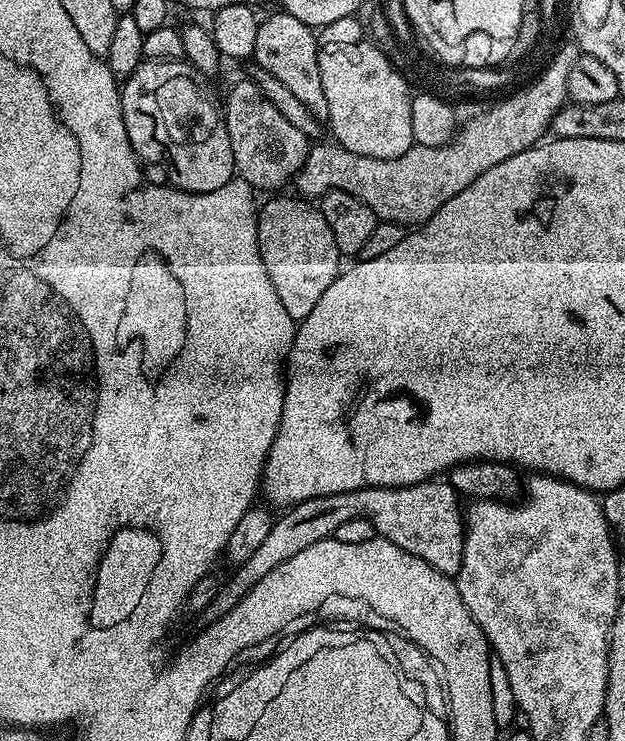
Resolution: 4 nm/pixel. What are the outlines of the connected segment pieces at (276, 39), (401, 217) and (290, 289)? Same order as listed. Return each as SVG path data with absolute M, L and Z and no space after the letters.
M276 10L273 16L263 17L258 26L255 63L270 73L278 82L283 82L287 89L322 122L328 119L326 94L322 91L322 78L318 75L317 33L306 22L298 22L290 13Z
M559 63L531 91L523 95L517 92L516 99L496 108L491 116L472 116L469 124L465 128L463 125L442 146L416 144L406 150L406 154L387 160L354 154L335 142L316 142L309 147L306 162L294 177L294 185L304 198L319 198L332 190L342 190L370 206L377 221L422 226L439 208L446 206L454 194L462 194L474 178L486 174L486 170L498 166L498 162L506 162L506 158L514 158L514 154L534 147L540 128L547 123L553 108L565 104L567 94L568 68L565 63Z
M276 198L265 199L268 200L265 204L263 201L256 217L258 246L266 274L270 274L270 282L274 282L282 307L292 320L299 322L318 306L318 298L326 294L326 286L340 275L342 257L338 242L334 242L334 233L315 203L304 198L272 199Z

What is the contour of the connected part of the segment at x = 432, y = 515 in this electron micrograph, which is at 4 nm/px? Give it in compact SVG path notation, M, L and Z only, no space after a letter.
M443 479L424 480L421 484L411 484L405 488L359 488L342 494L326 494L318 498L310 498L301 504L291 505L281 516L273 519L270 534L258 545L258 550L246 558L246 562L235 565L232 577L221 587L204 612L198 616L201 625L207 626L215 620L228 617L230 610L238 606L238 602L270 570L282 566L282 562L290 562L294 554L307 548L314 548L318 542L335 537L338 526L351 520L365 520L374 526L377 537L388 540L394 546L406 550L406 554L414 554L422 558L434 570L455 577L460 569L460 559L464 549L464 525L462 519L461 497Z

